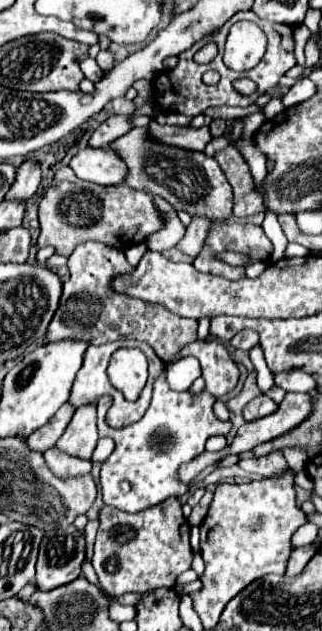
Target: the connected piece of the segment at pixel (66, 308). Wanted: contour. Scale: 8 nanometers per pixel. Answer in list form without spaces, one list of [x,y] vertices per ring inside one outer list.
[[[85,241],[77,245],[73,255],[69,257],[67,267],[71,279],[63,285],[59,309],[55,311],[55,317],[47,329],[45,343],[69,339],[69,341],[87,341],[91,345],[103,345],[131,335],[139,341],[149,343],[161,357],[161,361],[171,361],[185,345],[197,339],[195,319],[179,317],[163,305],[151,305],[149,301],[117,295],[109,289],[109,279],[113,275],[133,271],[121,249],[113,249],[97,241]]]

